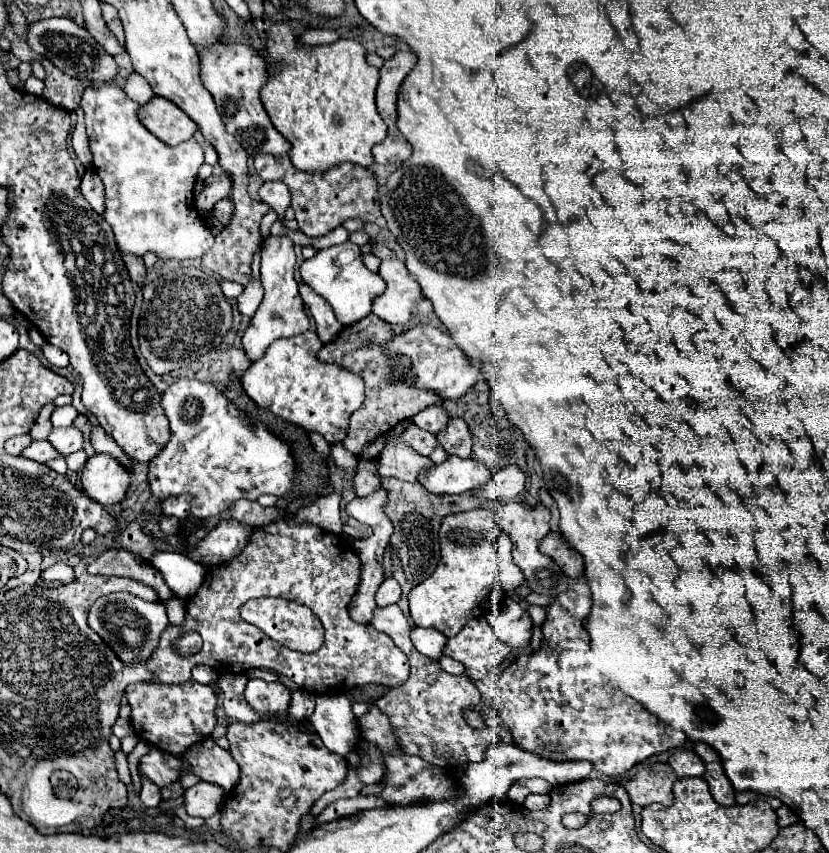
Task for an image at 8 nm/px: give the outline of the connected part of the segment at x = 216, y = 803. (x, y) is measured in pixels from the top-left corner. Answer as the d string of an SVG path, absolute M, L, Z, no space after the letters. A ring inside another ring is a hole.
M198 782L192 788L184 792L184 806L190 816L200 816L200 818L210 818L214 816L224 800L226 792L210 782Z

